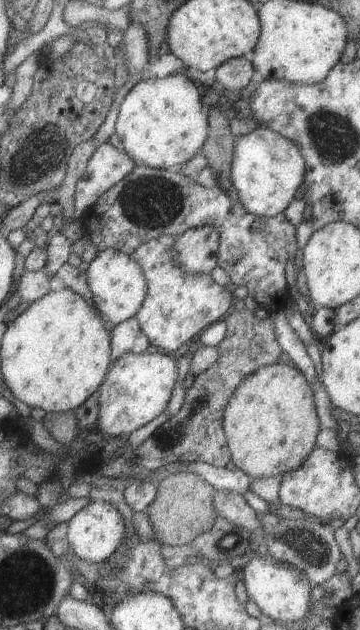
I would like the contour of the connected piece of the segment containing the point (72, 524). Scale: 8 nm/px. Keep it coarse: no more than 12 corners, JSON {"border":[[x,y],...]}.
{"border":[[91,501],[67,521],[76,557],[99,563],[116,551],[124,521],[113,504]]}

